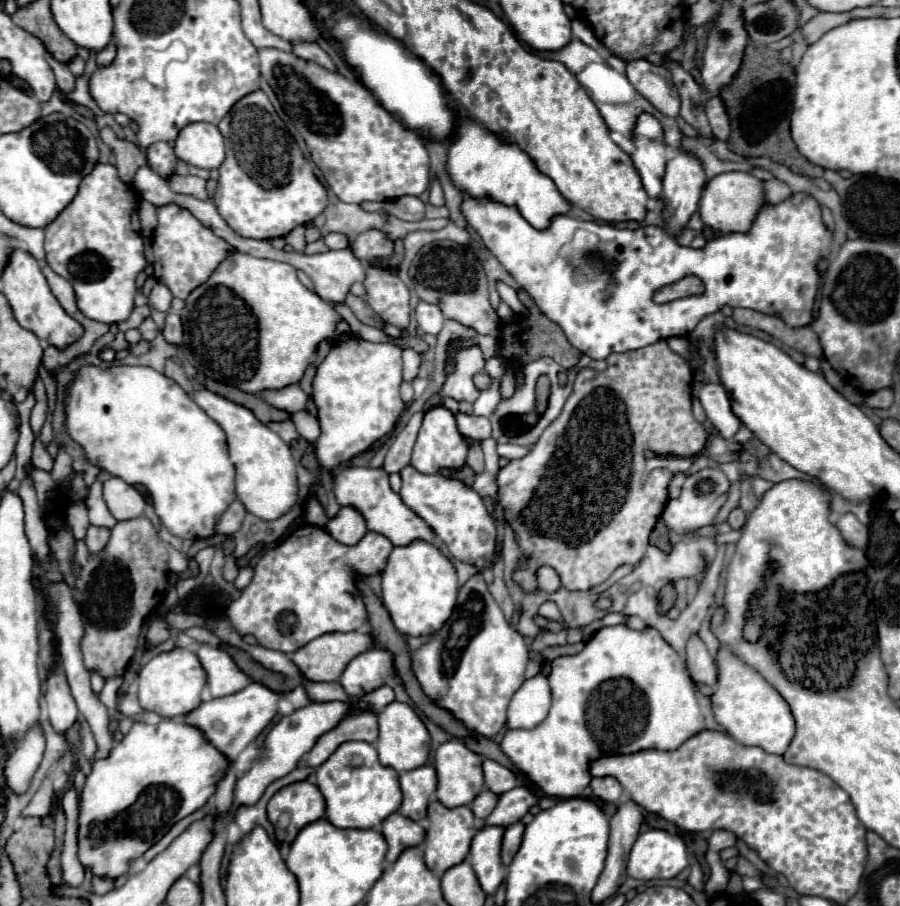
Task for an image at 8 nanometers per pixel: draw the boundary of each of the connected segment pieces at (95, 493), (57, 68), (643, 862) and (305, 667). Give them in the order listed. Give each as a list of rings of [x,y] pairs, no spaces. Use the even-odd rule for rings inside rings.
[[[94,481],[90,485],[90,491],[84,499],[84,505],[88,509],[88,519],[90,519],[90,525],[98,525],[98,527],[108,527],[112,529],[118,521],[112,519],[104,499],[102,499],[102,483],[100,481]]]
[[[46,55],[46,61],[52,65],[52,71],[54,71],[54,75],[56,75],[58,89],[60,89],[62,93],[72,93],[72,91],[74,91],[74,75],[70,73],[68,65],[58,63],[52,55]]]
[[[648,829],[640,833],[630,851],[628,875],[640,881],[672,879],[686,865],[686,845],[678,835],[670,835],[662,829]]]
[[[350,631],[350,633],[328,633],[322,635],[314,641],[310,641],[308,645],[300,647],[298,651],[294,651],[292,655],[288,655],[292,659],[292,663],[300,669],[300,675],[306,681],[336,681],[340,677],[340,673],[344,671],[344,667],[360,653],[364,653],[366,649],[372,647],[372,637],[368,633],[358,633],[358,631]]]

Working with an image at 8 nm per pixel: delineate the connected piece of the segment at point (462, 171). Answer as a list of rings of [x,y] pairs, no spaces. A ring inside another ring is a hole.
[[[476,121],[460,123],[458,139],[452,141],[452,145],[448,147],[448,173],[454,181],[454,185],[472,197],[488,195],[490,199],[496,199],[504,205],[516,205],[518,211],[526,217],[526,221],[532,227],[544,229],[544,227],[548,227],[552,215],[568,213],[568,209],[570,209],[570,203],[556,191],[556,185],[552,183],[552,179],[548,179],[546,175],[540,175],[540,171],[536,171],[536,165],[532,163],[532,159],[528,159],[528,155],[524,155],[524,151],[520,151],[520,147],[516,147],[512,143],[510,145],[500,143],[500,139],[496,135],[492,135],[488,129],[480,127]]]

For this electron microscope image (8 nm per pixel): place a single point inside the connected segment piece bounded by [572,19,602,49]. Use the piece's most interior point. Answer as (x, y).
(581, 31)

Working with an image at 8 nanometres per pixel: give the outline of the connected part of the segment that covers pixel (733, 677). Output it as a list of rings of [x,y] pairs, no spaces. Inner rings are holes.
[[[720,649],[716,665],[718,683],[714,693],[710,695],[716,723],[722,725],[724,731],[742,745],[758,745],[768,753],[784,755],[794,737],[794,719],[782,695],[774,687],[764,683],[758,671],[752,671],[752,667],[736,659],[736,655],[732,655],[728,649]]]

